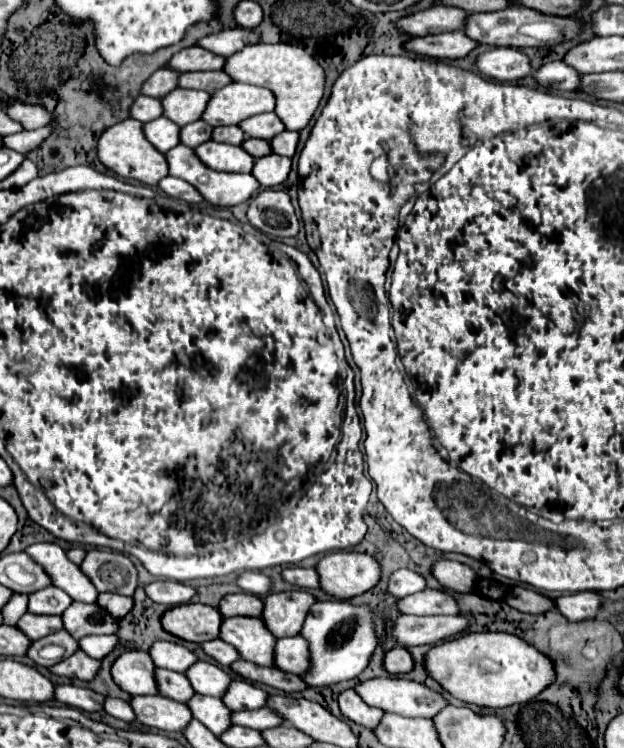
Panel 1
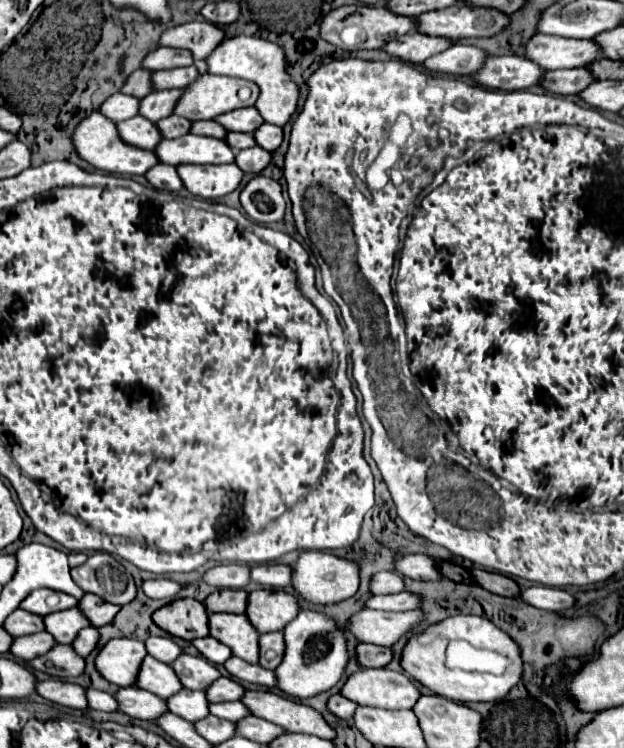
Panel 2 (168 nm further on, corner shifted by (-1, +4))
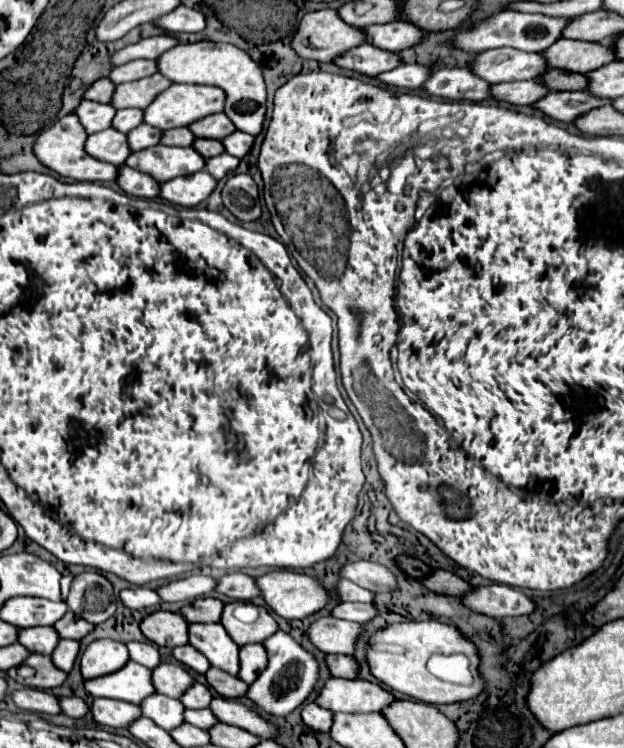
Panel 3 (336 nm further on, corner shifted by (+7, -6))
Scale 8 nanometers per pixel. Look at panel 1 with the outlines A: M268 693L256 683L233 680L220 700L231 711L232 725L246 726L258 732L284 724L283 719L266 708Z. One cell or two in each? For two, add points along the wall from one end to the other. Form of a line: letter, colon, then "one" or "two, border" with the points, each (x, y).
A: two, border (265, 707), (248, 709), (231, 711)

